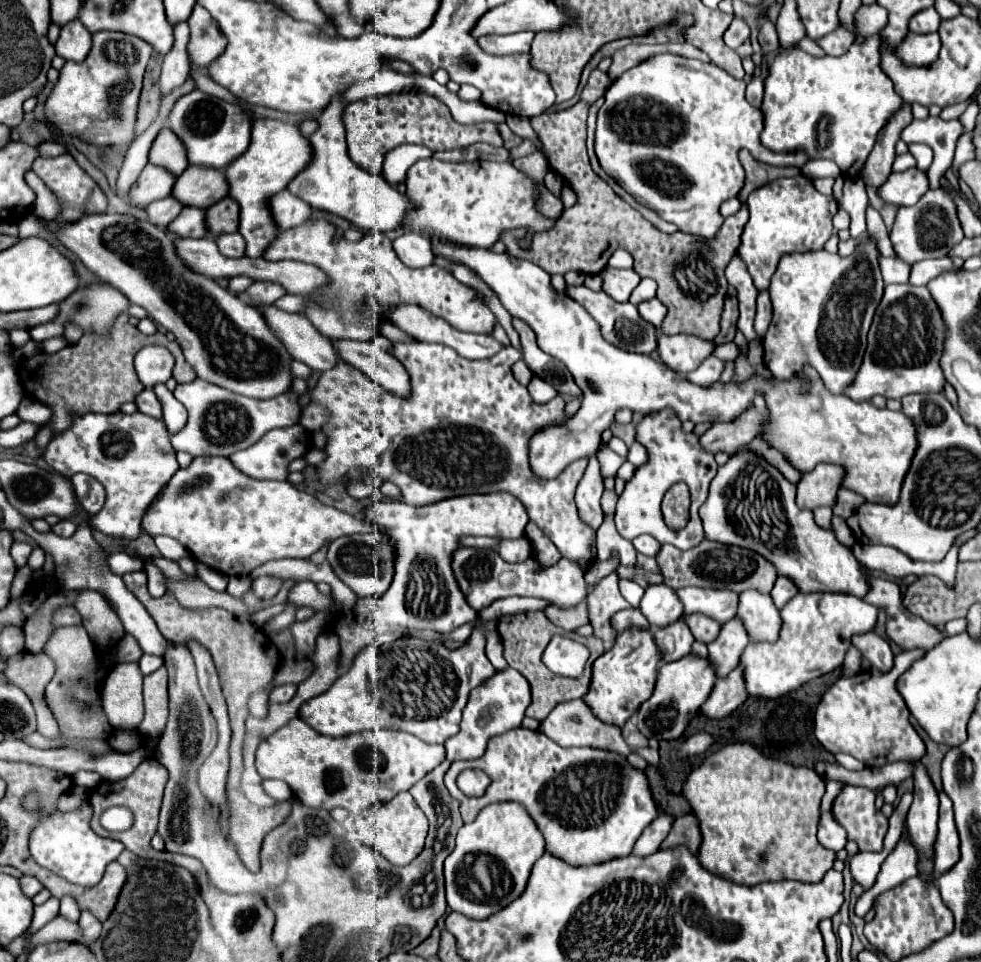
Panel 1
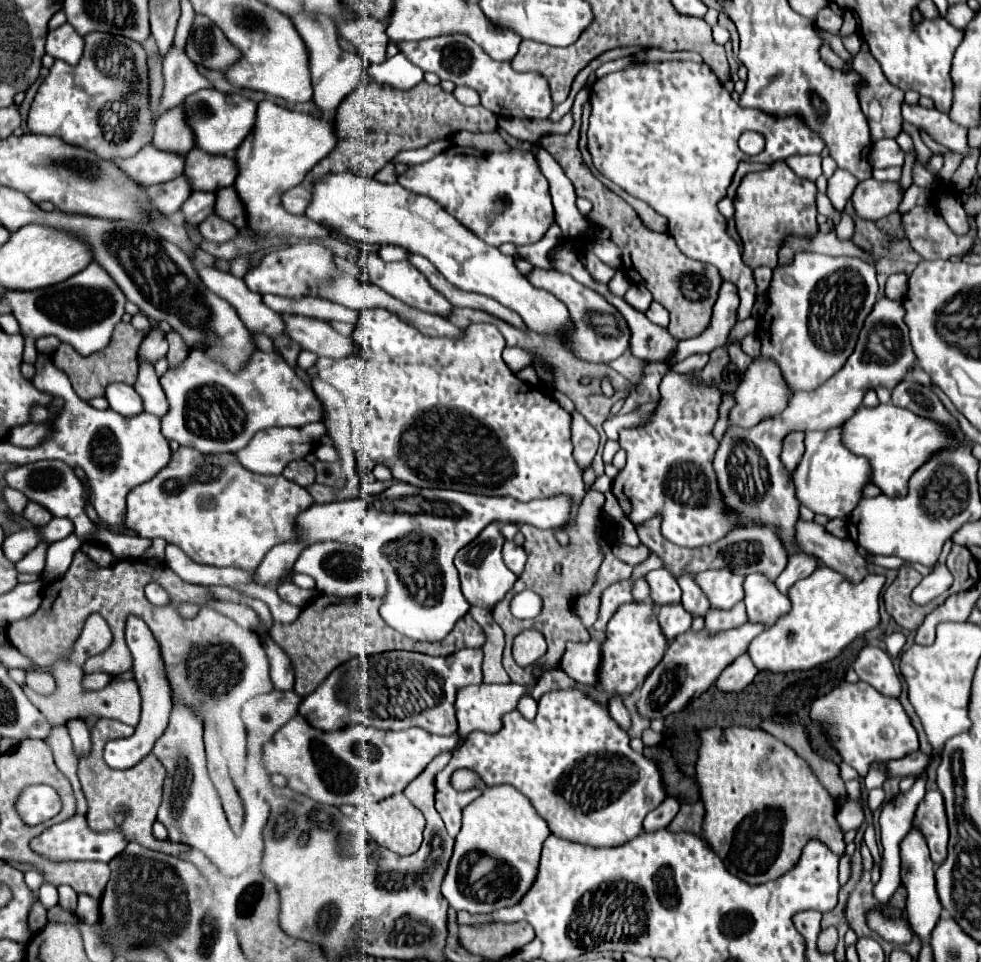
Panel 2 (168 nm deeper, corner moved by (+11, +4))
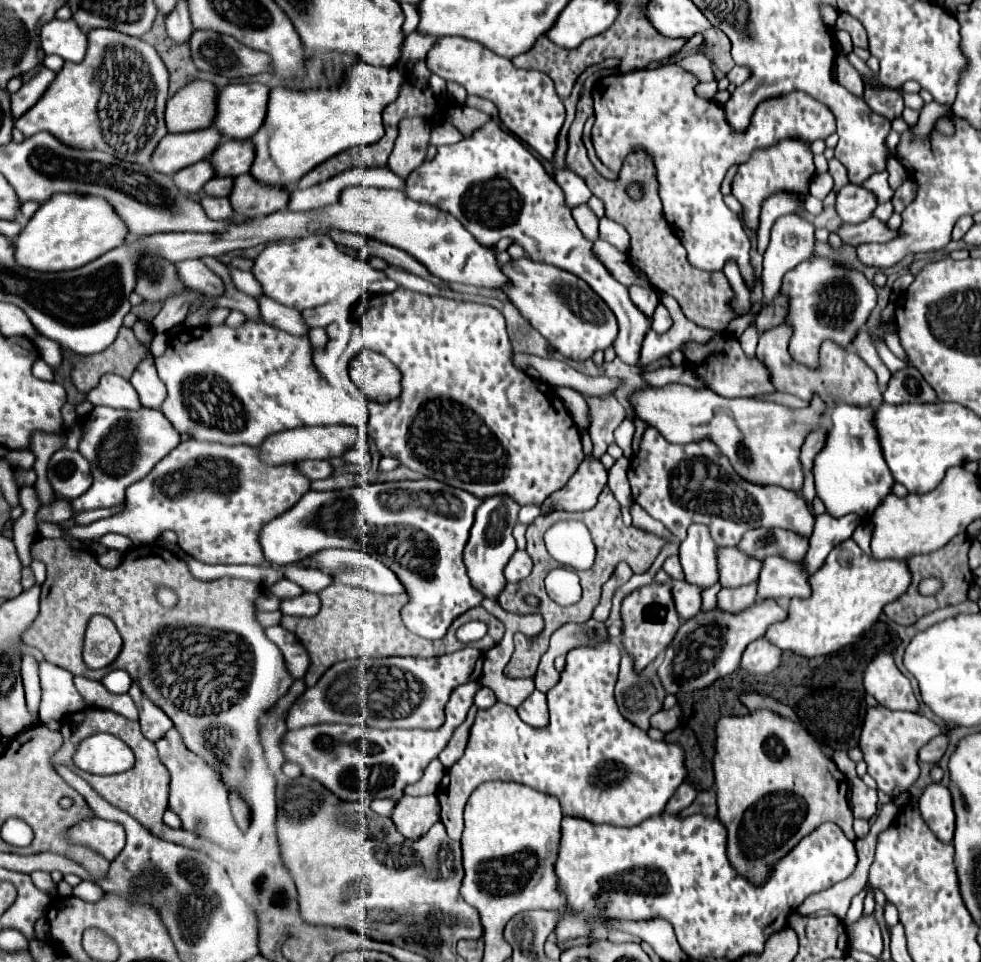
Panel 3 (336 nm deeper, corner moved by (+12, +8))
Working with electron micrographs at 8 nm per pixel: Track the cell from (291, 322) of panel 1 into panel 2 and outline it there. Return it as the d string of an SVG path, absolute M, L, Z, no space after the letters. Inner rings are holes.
M198 267L198 277L200 281L218 297L228 301L242 323L254 331L254 333L264 333L268 337L284 335L284 321L276 311L270 311L264 303L262 297L254 291L250 291L244 283L244 279L234 277L232 273L220 271L216 267Z

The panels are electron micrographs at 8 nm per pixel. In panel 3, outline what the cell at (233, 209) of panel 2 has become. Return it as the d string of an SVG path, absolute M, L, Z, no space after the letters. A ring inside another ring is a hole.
M247 173L233 179L229 201L239 219L257 219L261 215L265 217L275 211L287 209L289 191L265 189L265 185L257 185L257 181L253 181Z

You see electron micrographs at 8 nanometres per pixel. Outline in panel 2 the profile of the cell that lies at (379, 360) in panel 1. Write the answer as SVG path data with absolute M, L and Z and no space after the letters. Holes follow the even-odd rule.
M282 315L284 331L290 339L302 345L306 351L314 351L320 357L346 357L354 353L354 341L336 333L326 321L308 319L302 315Z

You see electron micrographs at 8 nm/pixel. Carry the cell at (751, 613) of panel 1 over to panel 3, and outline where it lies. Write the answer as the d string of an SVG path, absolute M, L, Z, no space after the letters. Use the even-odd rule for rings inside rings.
M783 557L763 559L763 567L757 579L757 601L783 601L793 597L809 597L807 573L801 563L785 561Z

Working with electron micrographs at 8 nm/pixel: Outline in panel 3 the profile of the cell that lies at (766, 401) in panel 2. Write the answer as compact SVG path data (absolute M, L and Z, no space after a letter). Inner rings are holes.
M783 323L775 329L765 331L759 335L759 345L757 345L757 359L769 369L769 379L773 379L773 387L781 393L791 393L797 395L799 399L811 399L813 393L819 393L825 397L829 409L837 405L839 401L845 401L849 405L859 405L859 407L877 407L883 403L877 377L873 369L853 351L835 347L831 341L825 341L821 345L821 365L819 369L807 369L795 361L791 361L787 353L787 343L791 337L791 329Z

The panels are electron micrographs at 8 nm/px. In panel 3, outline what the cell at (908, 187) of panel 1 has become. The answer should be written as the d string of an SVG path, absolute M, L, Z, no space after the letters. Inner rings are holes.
M845 185L839 193L837 193L837 213L843 219L843 223L861 223L867 221L875 207L877 207L877 197L873 193L869 193L865 187L861 185Z

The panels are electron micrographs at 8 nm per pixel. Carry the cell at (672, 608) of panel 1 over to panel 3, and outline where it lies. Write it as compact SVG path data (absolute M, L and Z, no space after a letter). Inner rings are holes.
M673 555L673 557L669 557L665 563L663 563L663 571L671 577L671 579L683 579L683 573L681 573L681 565L679 565L679 561L677 561L677 555Z

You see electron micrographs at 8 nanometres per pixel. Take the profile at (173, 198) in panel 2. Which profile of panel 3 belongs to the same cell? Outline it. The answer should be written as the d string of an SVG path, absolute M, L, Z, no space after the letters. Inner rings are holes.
M199 161L199 163L189 165L189 167L185 167L185 169L181 169L181 171L177 171L177 173L173 175L175 187L177 187L181 193L191 195L191 197L199 195L201 189L203 189L203 185L205 185L209 179L213 179L213 167L209 165L209 161Z

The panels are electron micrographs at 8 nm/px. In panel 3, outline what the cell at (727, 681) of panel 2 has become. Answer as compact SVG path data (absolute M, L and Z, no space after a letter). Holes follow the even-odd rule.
M757 639L743 651L741 669L755 675L767 675L779 665L779 657L781 651L775 645L769 645L765 639Z

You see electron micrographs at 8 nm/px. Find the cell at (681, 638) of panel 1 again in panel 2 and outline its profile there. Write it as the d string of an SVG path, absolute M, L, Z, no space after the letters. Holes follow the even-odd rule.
M682 603L662 605L658 609L658 621L668 641L672 641L680 633L686 633L692 625L692 617L690 613L686 613L686 609L682 609Z

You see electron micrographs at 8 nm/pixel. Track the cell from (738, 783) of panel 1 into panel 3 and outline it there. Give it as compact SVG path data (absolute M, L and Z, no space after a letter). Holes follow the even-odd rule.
M761 709L745 717L721 717L715 727L715 793L717 793L717 819L727 829L727 859L731 867L741 873L753 885L765 885L771 877L773 867L817 825L833 821L839 825L849 841L855 841L853 813L847 803L847 781L843 775L841 793L841 771L837 765L823 755L813 737L801 727L781 715ZM781 743L783 753L777 755Z

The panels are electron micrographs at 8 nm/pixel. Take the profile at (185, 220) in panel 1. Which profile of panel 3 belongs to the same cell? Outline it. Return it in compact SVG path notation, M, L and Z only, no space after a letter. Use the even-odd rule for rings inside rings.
M213 177L205 187L203 193L209 197L227 197L231 191L233 179L231 177Z

